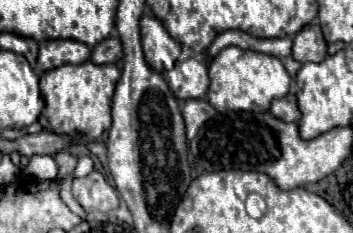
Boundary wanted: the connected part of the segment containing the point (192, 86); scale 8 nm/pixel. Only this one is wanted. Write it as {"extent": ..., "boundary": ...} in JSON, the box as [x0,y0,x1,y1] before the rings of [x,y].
{"extent":[168,57,208,99],"boundary":[[[196,57],[178,61],[168,73],[168,85],[180,99],[200,99],[208,91],[208,69]]]}

